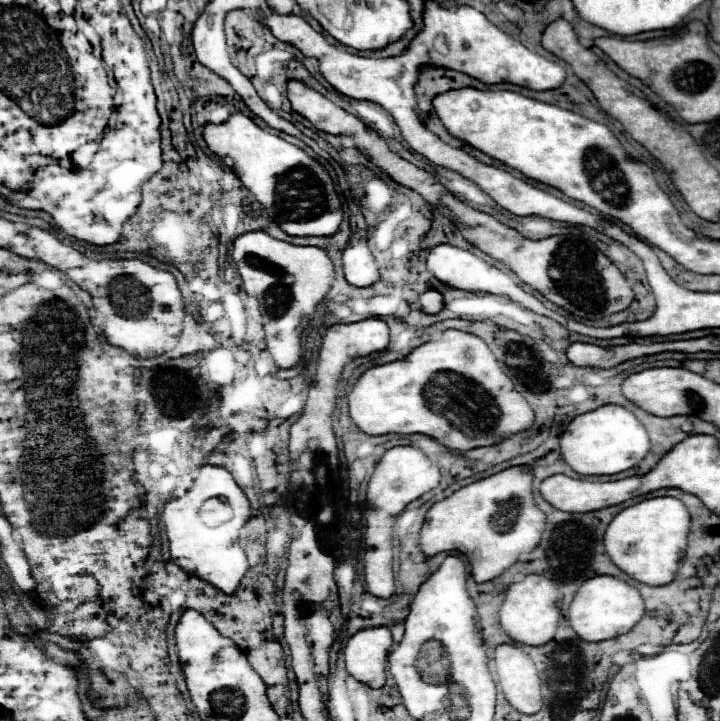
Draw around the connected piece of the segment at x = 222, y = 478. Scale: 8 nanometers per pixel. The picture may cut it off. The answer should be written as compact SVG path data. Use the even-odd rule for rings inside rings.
M204 465L198 473L194 487L184 497L168 501L162 511L162 521L170 541L170 557L184 571L208 581L222 593L232 595L248 571L246 553L236 547L236 537L250 517L250 503L224 467ZM212 497L224 501L224 505L216 505L216 513L208 511L206 501Z

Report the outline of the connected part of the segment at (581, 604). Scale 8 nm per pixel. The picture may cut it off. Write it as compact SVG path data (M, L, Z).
M596 575L588 579L576 593L574 601L570 603L568 621L584 641L604 641L628 633L642 619L642 615L644 599L634 585L612 575Z

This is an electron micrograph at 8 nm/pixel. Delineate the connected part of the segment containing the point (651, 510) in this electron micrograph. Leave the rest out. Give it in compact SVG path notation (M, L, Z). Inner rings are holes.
M654 497L620 511L604 533L604 547L616 567L628 577L646 585L666 585L680 569L688 545L688 533L690 515L686 505L676 497Z

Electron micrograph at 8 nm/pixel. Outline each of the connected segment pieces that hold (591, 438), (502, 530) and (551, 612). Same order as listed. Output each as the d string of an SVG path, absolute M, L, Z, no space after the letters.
M602 405L568 423L560 437L560 451L564 461L580 475L614 475L636 467L650 451L650 439L634 413L620 405Z
M508 467L434 503L426 513L420 533L422 553L426 557L442 551L464 553L472 565L476 583L486 583L502 575L520 559L520 555L534 551L544 531L546 515L534 503L532 481L534 475L530 467Z
M526 575L522 581L512 583L506 591L506 599L500 609L500 623L504 631L518 643L544 645L552 641L560 619L562 593L556 583L544 575Z

